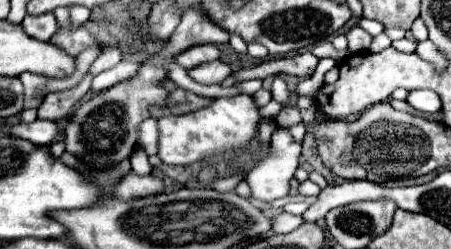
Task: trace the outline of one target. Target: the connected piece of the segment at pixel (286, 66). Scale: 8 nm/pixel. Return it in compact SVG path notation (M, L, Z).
M296 53L296 55L290 55L290 57L282 57L282 59L268 59L260 65L234 71L222 85L232 87L236 81L266 79L266 77L278 75L278 73L288 73L288 75L296 75L296 77L302 79L302 77L310 77L314 73L318 62L318 57L314 57L312 53Z

